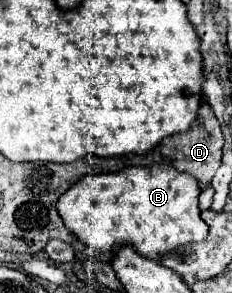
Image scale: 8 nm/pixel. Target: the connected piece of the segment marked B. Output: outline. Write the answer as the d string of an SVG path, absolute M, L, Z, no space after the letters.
M165 164L131 166L113 174L85 176L75 186L71 186L63 194L63 198L59 198L57 210L67 230L94 251L115 254L121 246L133 246L135 250L139 250L141 256L157 262L171 250L183 246L185 242L203 242L203 238L207 238L209 226L203 222L201 210L197 206L199 194L201 190L199 190L197 180L187 172L175 170L173 166L165 166Z

